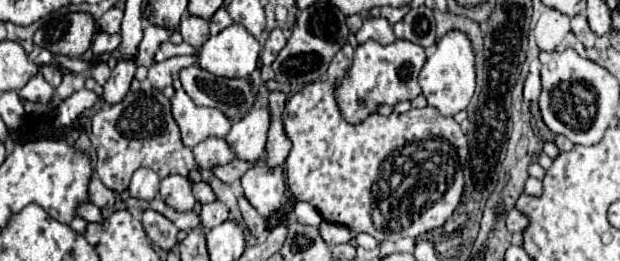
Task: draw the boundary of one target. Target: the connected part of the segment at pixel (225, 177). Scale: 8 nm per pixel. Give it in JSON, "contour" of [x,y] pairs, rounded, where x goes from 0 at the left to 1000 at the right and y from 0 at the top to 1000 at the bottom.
{"contour":[[[377,605],[368,636],[348,636],[345,667],[348,667],[361,705],[374,705],[374,697],[387,690],[406,636],[410,636],[406,621],[394,621],[394,613]]]}

